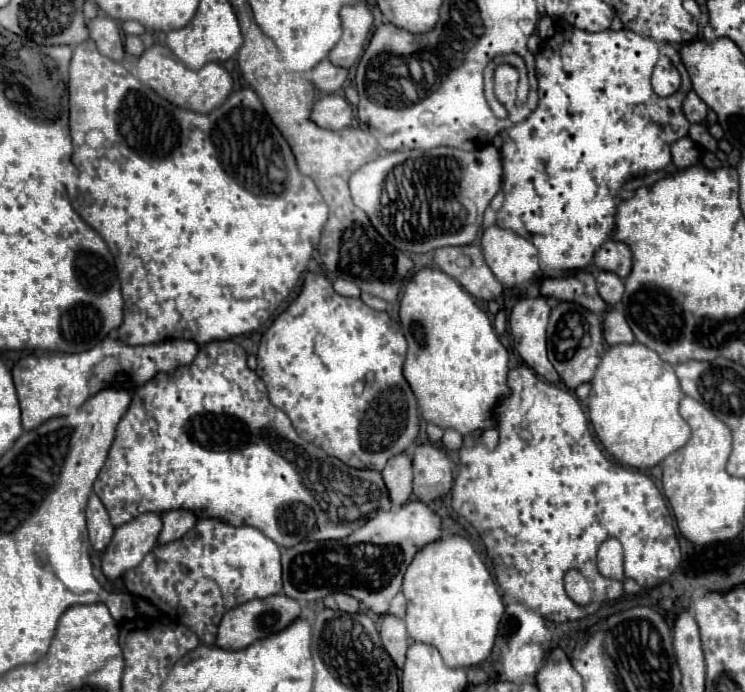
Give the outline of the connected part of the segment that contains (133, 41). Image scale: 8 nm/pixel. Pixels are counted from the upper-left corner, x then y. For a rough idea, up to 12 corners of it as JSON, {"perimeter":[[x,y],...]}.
{"perimeter":[[126,35],[126,53],[140,57],[144,43],[138,35]]}

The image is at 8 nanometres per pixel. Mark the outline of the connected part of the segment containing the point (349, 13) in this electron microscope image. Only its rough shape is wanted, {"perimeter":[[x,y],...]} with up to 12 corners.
{"perimeter":[[366,1],[340,11],[342,39],[330,61],[352,67],[359,61],[373,28]]}

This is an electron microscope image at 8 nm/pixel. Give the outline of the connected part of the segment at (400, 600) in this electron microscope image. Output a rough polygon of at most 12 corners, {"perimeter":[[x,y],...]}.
{"perimeter":[[398,593],[390,603],[390,613],[396,617],[406,615],[406,599]]}

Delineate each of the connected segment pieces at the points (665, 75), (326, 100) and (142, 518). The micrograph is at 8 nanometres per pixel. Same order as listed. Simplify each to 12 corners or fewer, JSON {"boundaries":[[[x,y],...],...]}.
{"boundaries":[[[668,57],[652,73],[652,89],[668,97],[680,87],[680,73]],[[324,95],[312,107],[312,121],[344,129],[354,115],[342,95]],[[160,513],[114,531],[102,557],[108,579],[136,567],[156,545]]]}

